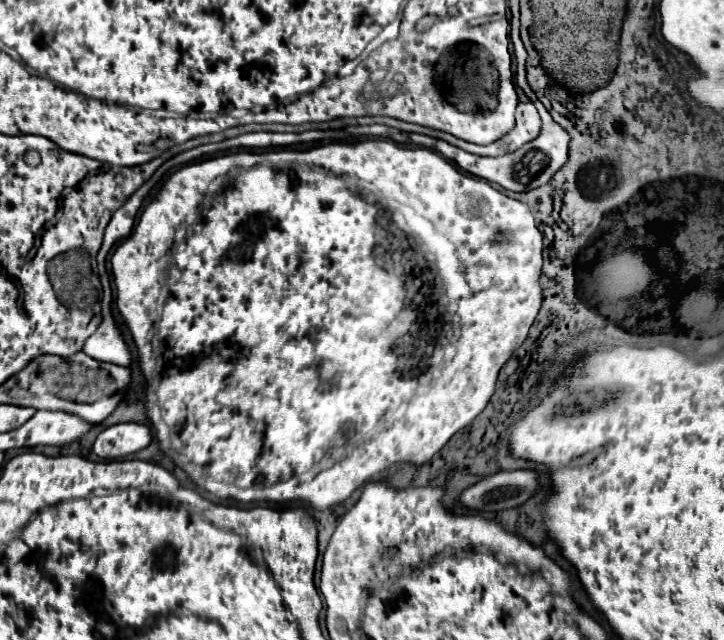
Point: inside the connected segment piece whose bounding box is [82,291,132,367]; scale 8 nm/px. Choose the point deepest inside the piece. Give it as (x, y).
(106, 344)

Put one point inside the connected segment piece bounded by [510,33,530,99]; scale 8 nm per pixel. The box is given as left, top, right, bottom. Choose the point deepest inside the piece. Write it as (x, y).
(518, 55)

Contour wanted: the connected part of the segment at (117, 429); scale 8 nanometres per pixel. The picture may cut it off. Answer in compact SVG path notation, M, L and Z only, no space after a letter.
M118 423L102 429L92 443L92 453L102 459L122 459L134 451L144 449L152 441L152 433L140 423Z

